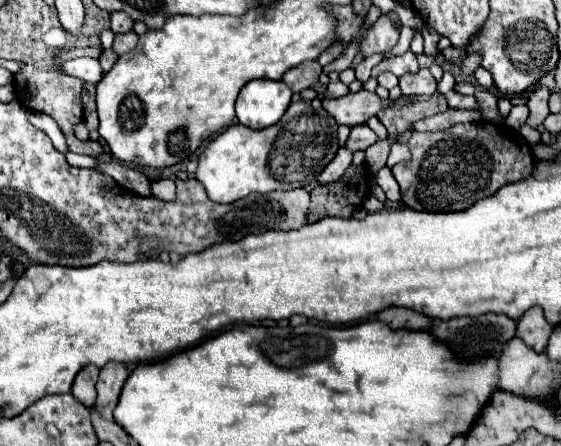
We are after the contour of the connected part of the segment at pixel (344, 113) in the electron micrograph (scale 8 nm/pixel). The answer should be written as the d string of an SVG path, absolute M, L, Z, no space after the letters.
M360 90L356 94L348 94L344 98L330 98L322 100L322 106L336 118L338 124L346 126L358 126L366 124L368 118L376 116L380 108L388 108L388 104L412 104L416 100L430 100L432 96L398 96L396 100L392 98L380 98L376 92Z

